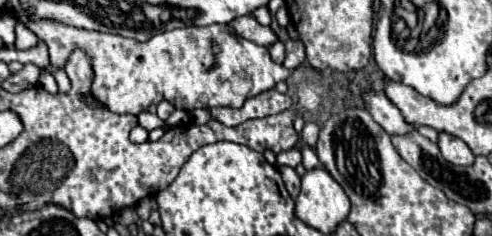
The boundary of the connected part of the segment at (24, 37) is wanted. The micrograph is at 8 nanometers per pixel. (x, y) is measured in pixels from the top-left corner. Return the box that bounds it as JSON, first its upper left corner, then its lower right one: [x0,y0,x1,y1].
[16,23,38,49]

